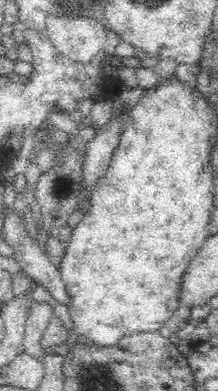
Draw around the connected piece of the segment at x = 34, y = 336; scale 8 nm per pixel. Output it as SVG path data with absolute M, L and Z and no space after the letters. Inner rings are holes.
M38 302L31 306L24 328L24 352L39 359L46 355L39 344L44 334L50 330L48 324L55 317L55 306L51 302Z

